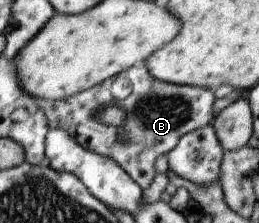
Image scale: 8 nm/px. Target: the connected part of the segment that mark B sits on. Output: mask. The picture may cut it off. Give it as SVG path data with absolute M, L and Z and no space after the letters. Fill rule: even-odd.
M137 63L75 96L52 102L36 100L35 105L43 111L48 129L60 128L78 146L110 157L138 188L144 190L154 178L153 162L158 156L171 152L187 132L211 125L216 117L213 114L215 99L208 89L158 82L147 73L144 65ZM107 104L121 106L127 112L122 126L111 127L93 119L93 114Z

